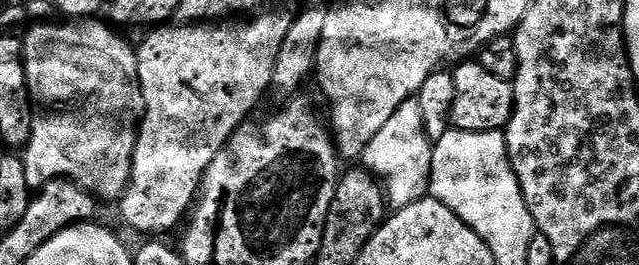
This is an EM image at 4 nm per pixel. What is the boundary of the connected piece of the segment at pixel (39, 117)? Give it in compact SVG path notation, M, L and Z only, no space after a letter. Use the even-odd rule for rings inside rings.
M51 20L40 21L24 33L23 75L27 77L27 94L31 97L32 119L31 135L21 157L25 164L25 176L29 180L32 191L37 192L45 184L58 178L65 178L68 182L74 182L82 190L86 190L88 194L95 195L96 199L103 201L104 198L105 201L115 204L131 184L133 152L137 144L138 128L143 112L143 97L139 91L139 77L137 76L139 56L136 47L122 33L116 32L110 25L104 24L102 26L101 23L95 21L99 20L71 20L66 23L68 26L54 26L55 22Z

